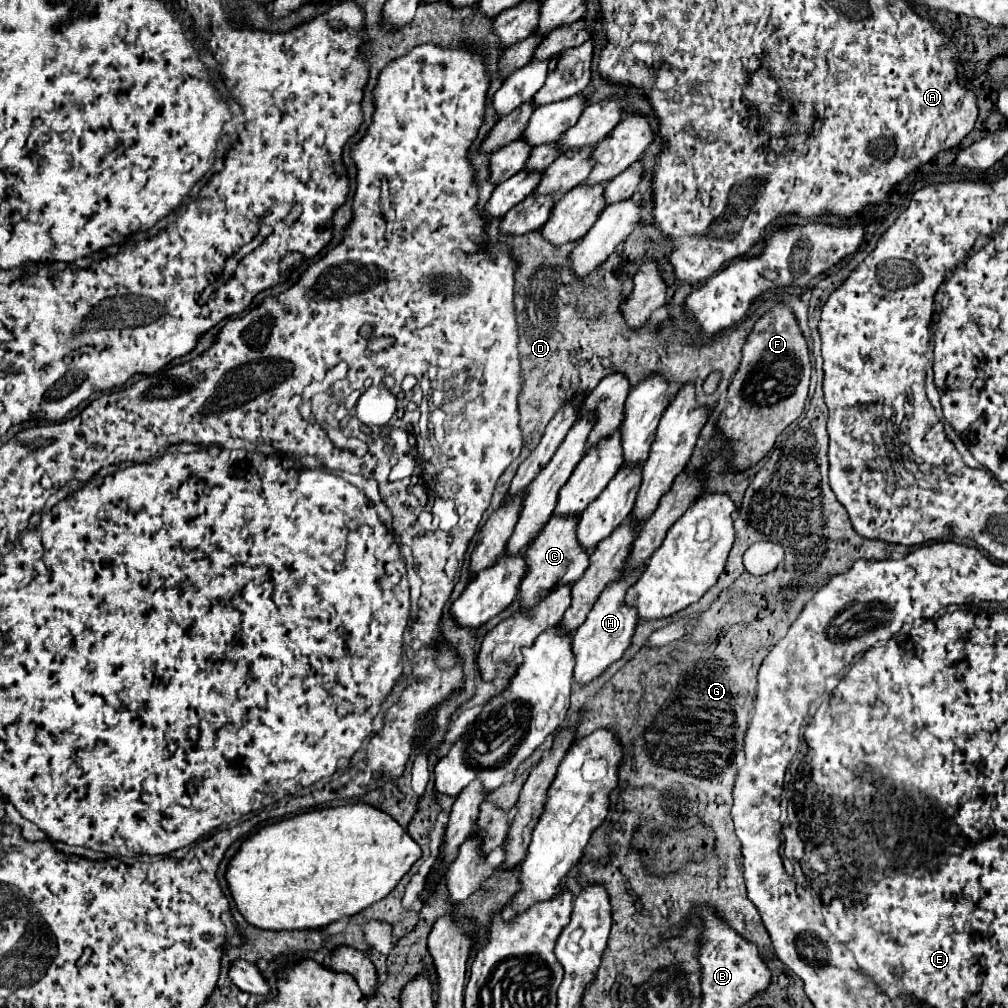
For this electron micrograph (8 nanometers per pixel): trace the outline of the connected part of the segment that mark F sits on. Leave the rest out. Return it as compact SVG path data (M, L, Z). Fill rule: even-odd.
M774 306L764 314L742 350L742 364L734 374L726 404L718 420L718 438L734 444L734 468L746 470L772 450L778 434L804 410L810 384L810 352L790 308Z

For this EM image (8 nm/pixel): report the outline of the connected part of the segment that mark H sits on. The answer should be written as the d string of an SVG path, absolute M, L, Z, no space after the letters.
M634 570L630 574L624 574L618 582L610 584L600 594L600 598L594 604L594 608L590 610L586 622L572 634L572 652L576 658L574 682L578 686L586 686L592 680L596 680L598 676L602 676L606 672L606 668L610 664L614 664L616 660L620 660L624 650L630 646L630 640L632 640L632 634L634 634L638 620L636 620L636 610L628 608L624 604L624 594L626 594L628 586L638 580L640 574L642 574L642 570Z

